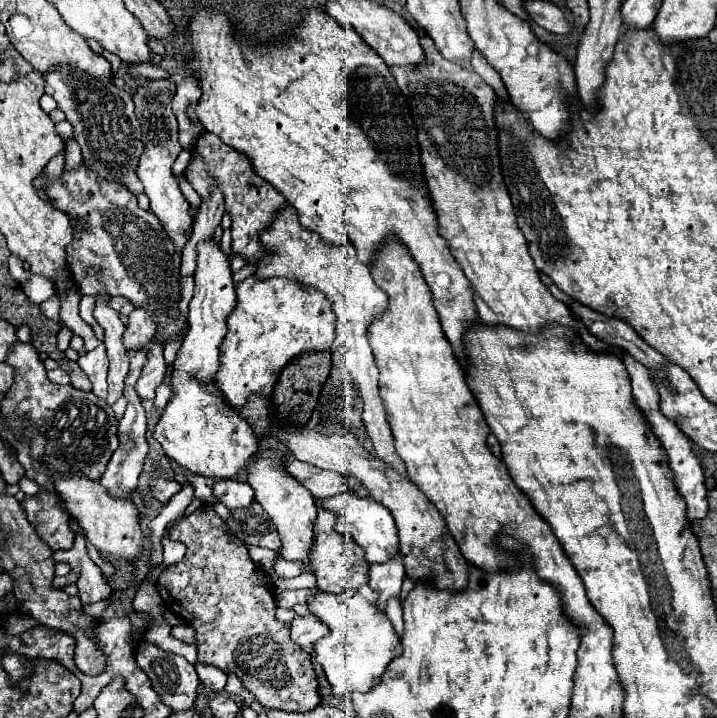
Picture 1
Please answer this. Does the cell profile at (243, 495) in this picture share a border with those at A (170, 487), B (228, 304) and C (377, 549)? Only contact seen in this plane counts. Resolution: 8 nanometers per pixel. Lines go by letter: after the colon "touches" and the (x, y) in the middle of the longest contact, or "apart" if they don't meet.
A: apart
B: touches (224, 480)
C: apart

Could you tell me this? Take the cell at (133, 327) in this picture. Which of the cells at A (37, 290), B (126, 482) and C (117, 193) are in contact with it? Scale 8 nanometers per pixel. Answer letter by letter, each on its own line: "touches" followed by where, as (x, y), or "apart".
A: apart
B: touches (138, 350)
C: touches (151, 318)

